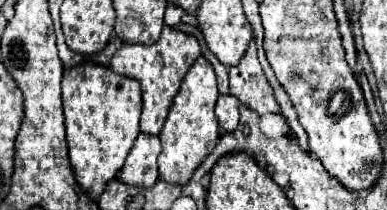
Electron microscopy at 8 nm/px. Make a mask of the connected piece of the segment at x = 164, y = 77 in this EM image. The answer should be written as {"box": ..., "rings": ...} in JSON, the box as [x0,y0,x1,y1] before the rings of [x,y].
{"box":[111,26,201,136],"rings":[[[169,26],[163,28],[159,42],[155,42],[151,46],[123,44],[123,48],[115,52],[115,56],[111,58],[111,70],[115,70],[121,76],[135,78],[141,84],[141,92],[143,92],[141,132],[155,134],[155,136],[159,134],[181,82],[183,82],[185,74],[189,72],[189,68],[193,66],[193,62],[199,58],[199,54],[201,54],[201,46],[199,46],[197,38],[183,34],[175,28],[169,28]]]}

